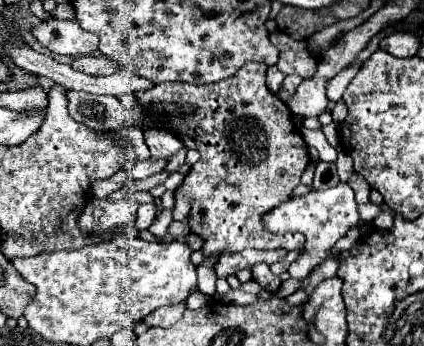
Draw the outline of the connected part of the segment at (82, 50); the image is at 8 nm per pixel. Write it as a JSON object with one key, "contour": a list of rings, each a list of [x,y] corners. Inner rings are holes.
{"contour":[[[51,18],[33,28],[33,36],[51,52],[61,52],[67,56],[83,56],[97,50],[97,34],[81,30],[77,20],[57,20]]]}

